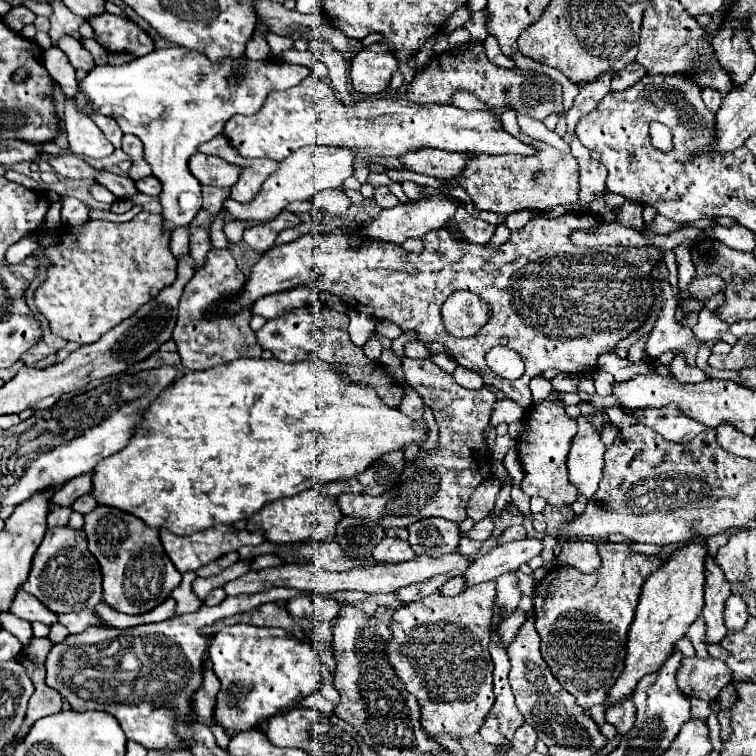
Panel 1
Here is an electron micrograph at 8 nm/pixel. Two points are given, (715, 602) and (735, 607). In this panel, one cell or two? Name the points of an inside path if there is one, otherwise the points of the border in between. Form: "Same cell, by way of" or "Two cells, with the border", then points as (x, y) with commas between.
Two cells, with the border (728, 632), (727, 627), (725, 627), (724, 624), (724, 610), (726, 600), (732, 594)

